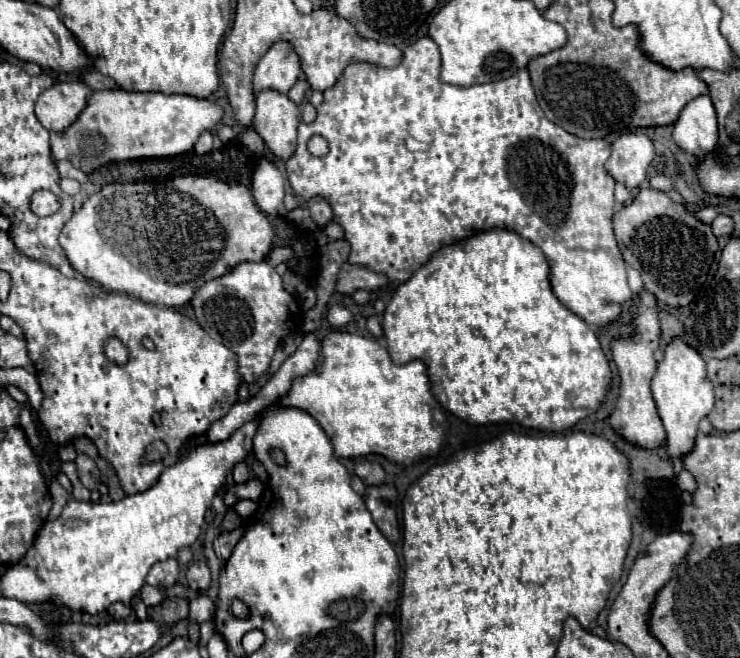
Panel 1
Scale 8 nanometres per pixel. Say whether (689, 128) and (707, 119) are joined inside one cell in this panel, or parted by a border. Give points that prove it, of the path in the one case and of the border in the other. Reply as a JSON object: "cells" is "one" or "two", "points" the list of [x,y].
{"cells":"one","points":[[687,116]]}

